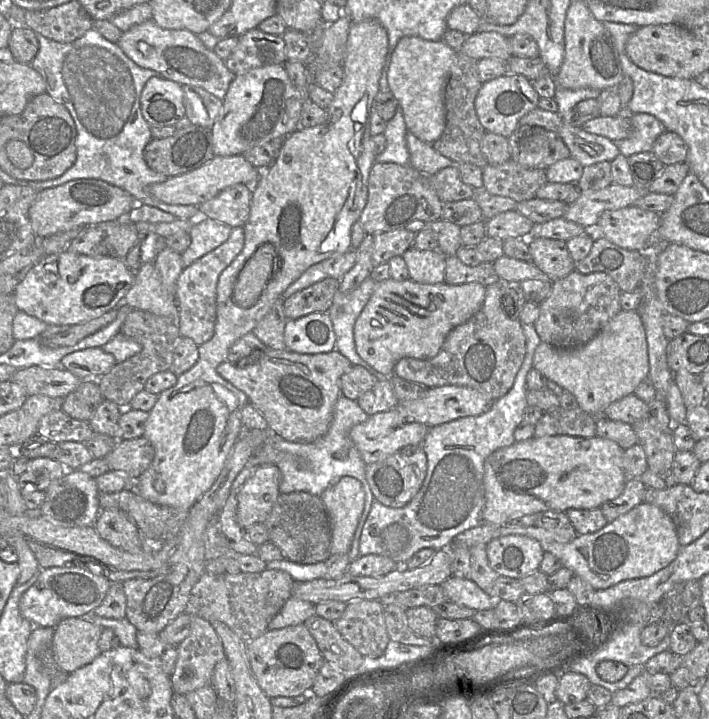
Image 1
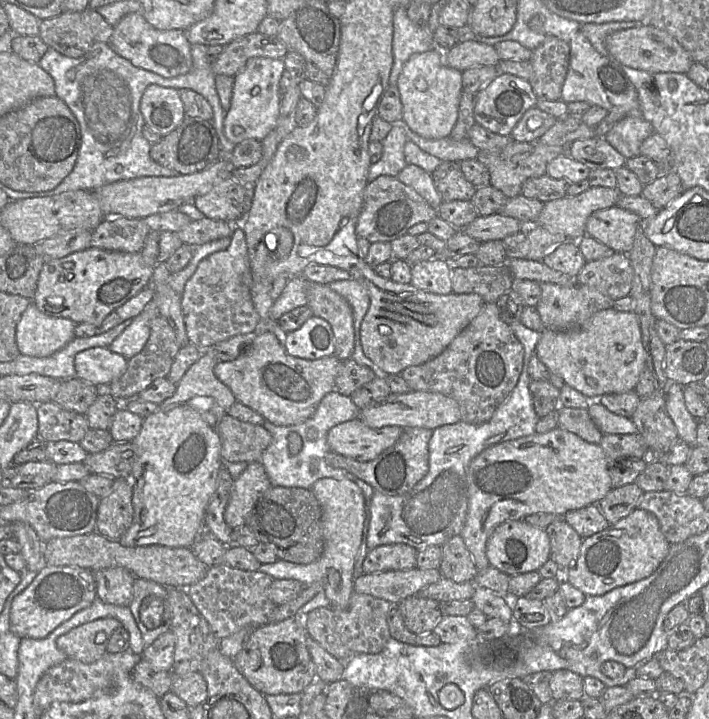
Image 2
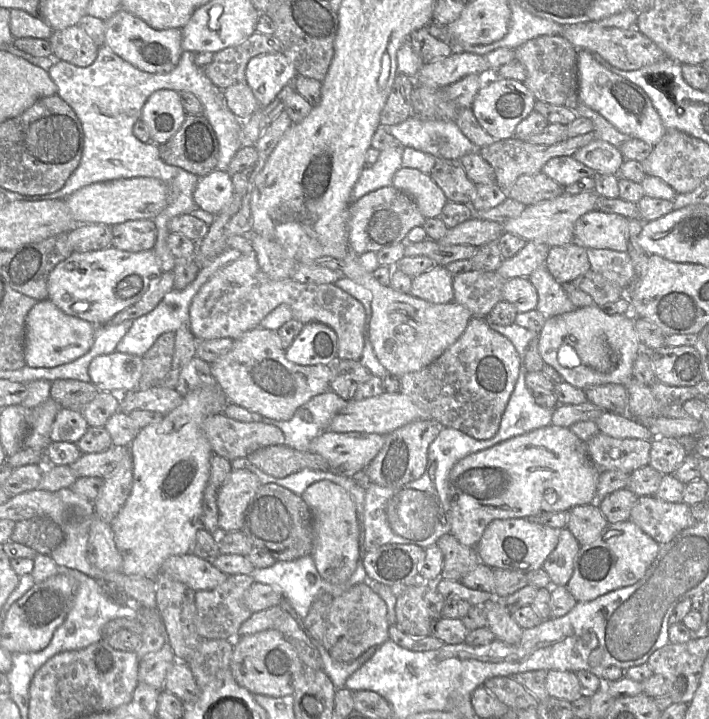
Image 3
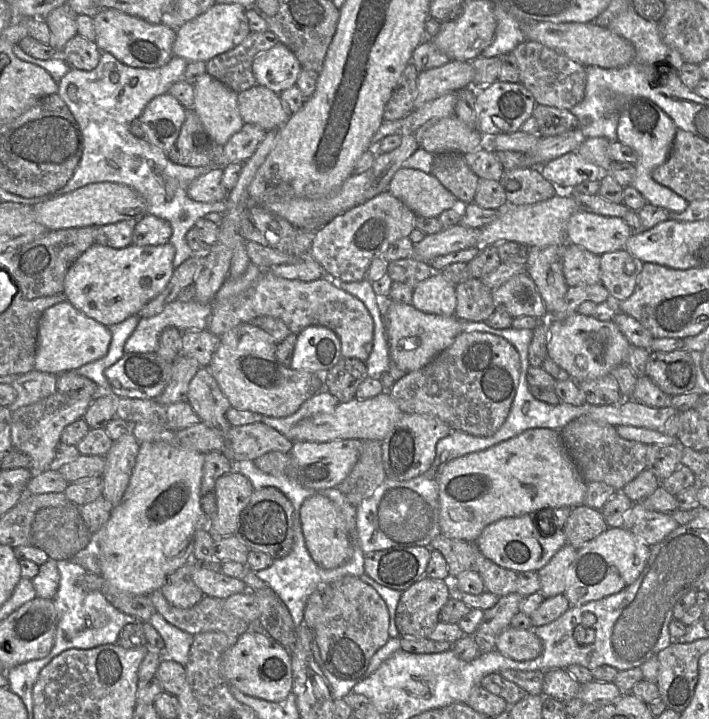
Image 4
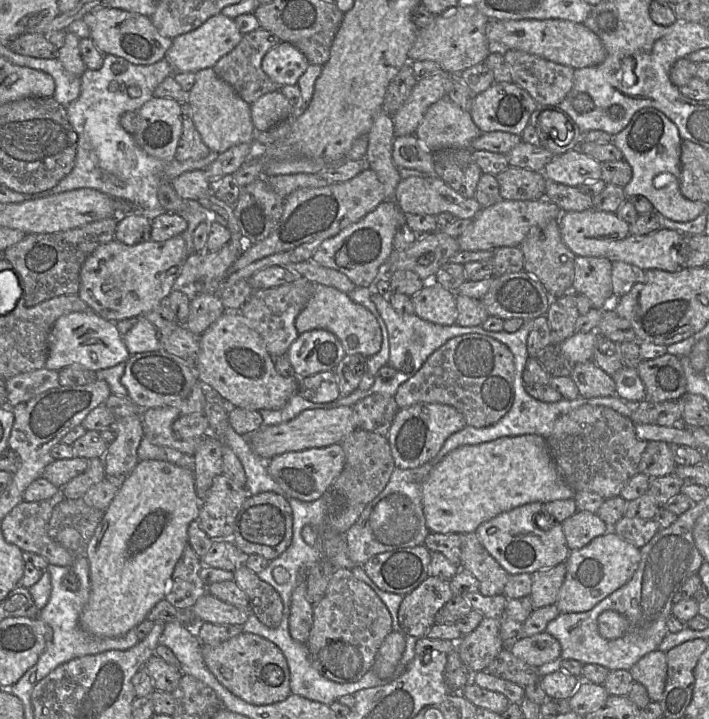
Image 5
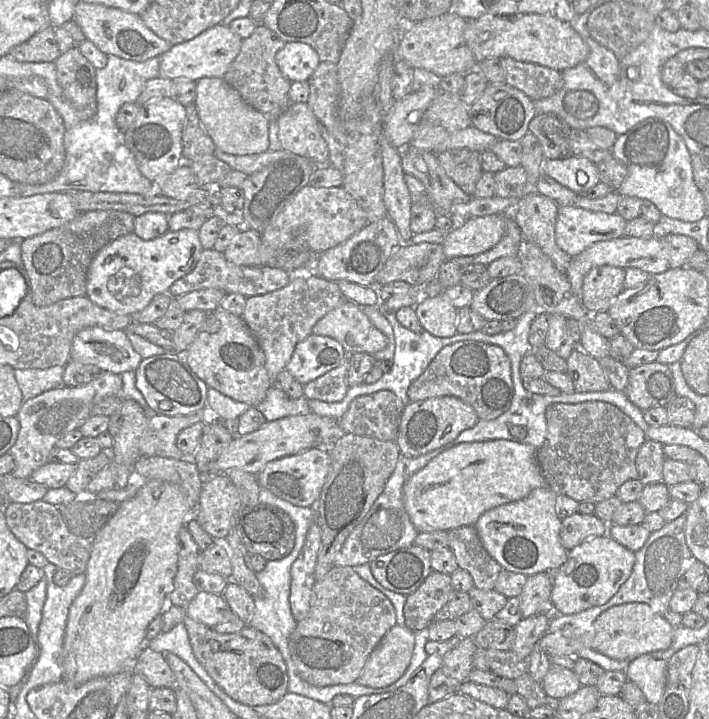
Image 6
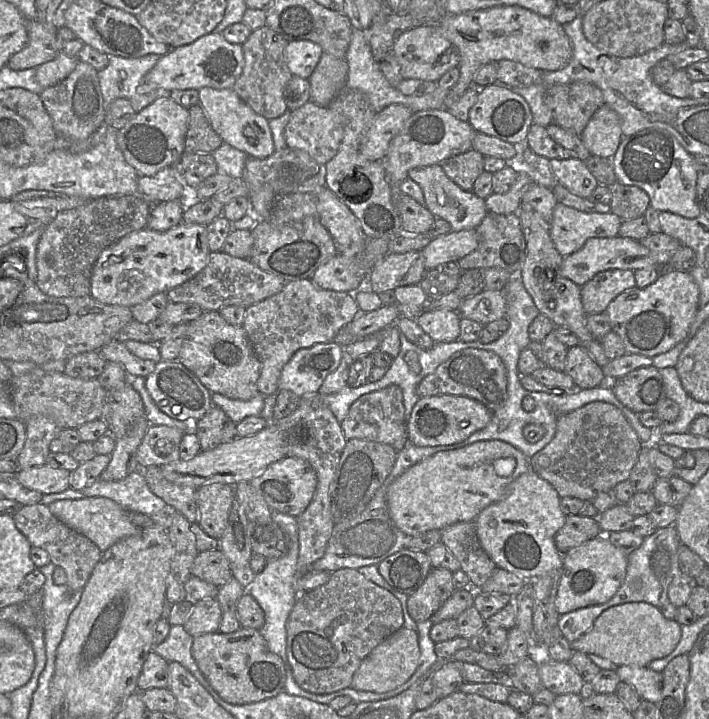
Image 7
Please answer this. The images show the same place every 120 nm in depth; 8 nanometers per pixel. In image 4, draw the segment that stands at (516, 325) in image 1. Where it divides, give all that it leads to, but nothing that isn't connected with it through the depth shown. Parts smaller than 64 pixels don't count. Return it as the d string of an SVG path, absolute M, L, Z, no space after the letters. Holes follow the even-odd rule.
M461 332L455 338L451 346L442 351L427 365L416 371L406 373L403 377L401 377L398 381L394 383L390 390L385 391L389 391L390 396L397 403L403 413L426 414L435 416L441 421L448 424L452 431L461 431L476 437L490 437L500 429L500 427L509 415L511 405L516 395L519 384L520 369L521 364L518 351L509 341L507 341L503 337L486 332Z

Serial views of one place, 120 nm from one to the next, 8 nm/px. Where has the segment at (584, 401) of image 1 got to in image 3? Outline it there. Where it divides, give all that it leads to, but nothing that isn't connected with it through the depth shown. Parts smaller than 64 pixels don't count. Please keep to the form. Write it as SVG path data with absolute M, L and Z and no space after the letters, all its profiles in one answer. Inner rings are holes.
M593 304L548 318L538 334L538 351L544 363L552 366L572 386L585 390L603 384L626 385L633 378L636 357L643 351L634 327L634 316L608 315Z

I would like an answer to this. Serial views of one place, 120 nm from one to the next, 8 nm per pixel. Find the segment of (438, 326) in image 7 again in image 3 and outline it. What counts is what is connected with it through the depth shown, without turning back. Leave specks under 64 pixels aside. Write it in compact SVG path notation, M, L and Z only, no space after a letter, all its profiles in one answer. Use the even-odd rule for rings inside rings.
M435 265L412 278L410 294L434 304L453 302L453 277L446 266Z

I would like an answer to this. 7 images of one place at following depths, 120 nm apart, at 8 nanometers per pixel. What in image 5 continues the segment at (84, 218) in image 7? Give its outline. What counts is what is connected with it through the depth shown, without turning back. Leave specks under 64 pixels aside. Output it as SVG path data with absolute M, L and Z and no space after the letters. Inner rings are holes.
M109 217L62 232L27 234L4 251L23 290L26 306L62 295L78 294L80 270L87 257L100 245L114 239L118 218Z

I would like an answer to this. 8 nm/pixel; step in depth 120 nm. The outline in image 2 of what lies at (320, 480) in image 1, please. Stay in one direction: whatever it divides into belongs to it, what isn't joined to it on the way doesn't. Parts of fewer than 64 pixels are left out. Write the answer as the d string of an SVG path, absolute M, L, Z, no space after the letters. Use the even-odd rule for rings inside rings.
M331 391L322 398L313 415L299 424L292 426L277 426L264 420L263 427L270 433L271 442L260 458L260 462L271 482L271 486L311 489L314 483L322 478L336 480L347 478L358 485L365 499L365 518L361 536L361 545L358 554L356 555L353 569L353 582L354 579L364 573L362 565L368 552L366 540L370 522L370 505L374 489L363 480L356 478L345 470L329 466L325 461L325 457L330 452L327 444L327 435L330 429L343 422L358 419L359 413L360 410L349 396L344 396L337 391ZM291 433L298 434L302 439L302 447L297 454L291 454L288 448L288 437Z

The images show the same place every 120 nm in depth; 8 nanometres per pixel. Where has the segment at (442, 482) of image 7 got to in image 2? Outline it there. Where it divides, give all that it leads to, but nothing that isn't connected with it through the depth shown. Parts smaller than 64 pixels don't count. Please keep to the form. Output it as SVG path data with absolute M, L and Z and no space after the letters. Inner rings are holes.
M555 428L543 434L534 433L502 442L478 454L468 467L466 474L468 510L460 536L479 571L490 565L486 555L487 540L500 524L523 520L526 516L536 513L563 517L569 511L597 505L612 489L609 461L601 446L588 443L571 432Z

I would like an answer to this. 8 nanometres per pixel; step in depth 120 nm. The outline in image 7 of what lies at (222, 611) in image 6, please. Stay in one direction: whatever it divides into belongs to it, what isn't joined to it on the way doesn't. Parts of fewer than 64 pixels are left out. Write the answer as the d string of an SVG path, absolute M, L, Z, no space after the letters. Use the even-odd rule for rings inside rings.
M207 598L196 602L183 624L192 637L219 631L221 608L216 598Z

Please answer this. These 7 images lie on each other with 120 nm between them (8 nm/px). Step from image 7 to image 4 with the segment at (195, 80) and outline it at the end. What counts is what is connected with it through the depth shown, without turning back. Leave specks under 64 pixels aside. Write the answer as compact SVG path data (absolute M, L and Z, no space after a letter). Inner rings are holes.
M215 3L176 30L172 45L173 55L182 57L187 62L207 62L214 56L236 47L251 32L245 11L246 8L238 3Z

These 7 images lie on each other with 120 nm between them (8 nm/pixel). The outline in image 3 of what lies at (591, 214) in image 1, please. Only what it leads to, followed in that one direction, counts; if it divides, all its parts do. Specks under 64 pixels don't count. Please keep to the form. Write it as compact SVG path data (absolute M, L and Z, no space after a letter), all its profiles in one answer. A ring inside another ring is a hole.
M594 191L574 195L563 192L556 198L526 206L518 217L503 224L504 232L519 236L526 241L545 244L549 248L569 244L574 241L575 222L587 212L596 210L599 197Z

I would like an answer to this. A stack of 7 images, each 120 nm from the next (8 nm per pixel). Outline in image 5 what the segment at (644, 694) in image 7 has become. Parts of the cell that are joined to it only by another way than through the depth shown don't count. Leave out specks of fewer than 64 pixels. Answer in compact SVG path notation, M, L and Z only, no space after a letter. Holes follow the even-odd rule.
M655 650L645 654L629 671L633 680L646 688L652 702L661 700L667 675L665 652Z

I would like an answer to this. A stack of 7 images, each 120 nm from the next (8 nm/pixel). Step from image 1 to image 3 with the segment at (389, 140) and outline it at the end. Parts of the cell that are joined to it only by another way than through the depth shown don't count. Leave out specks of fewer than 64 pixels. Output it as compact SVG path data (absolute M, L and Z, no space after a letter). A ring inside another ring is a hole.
M395 141L395 144L380 151L379 157L375 164L371 167L365 167L361 172L351 193L351 204L372 191L392 186L395 173L402 168L403 150L404 146L400 142Z

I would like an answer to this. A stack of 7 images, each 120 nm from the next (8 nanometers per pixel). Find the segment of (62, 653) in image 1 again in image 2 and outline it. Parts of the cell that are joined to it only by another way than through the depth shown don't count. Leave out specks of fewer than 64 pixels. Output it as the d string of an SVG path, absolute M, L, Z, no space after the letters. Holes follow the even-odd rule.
M114 618L97 619L63 634L57 639L56 645L66 654L67 659L74 659L87 664L94 663L106 653L106 647L111 635L120 627L122 627L121 623Z

